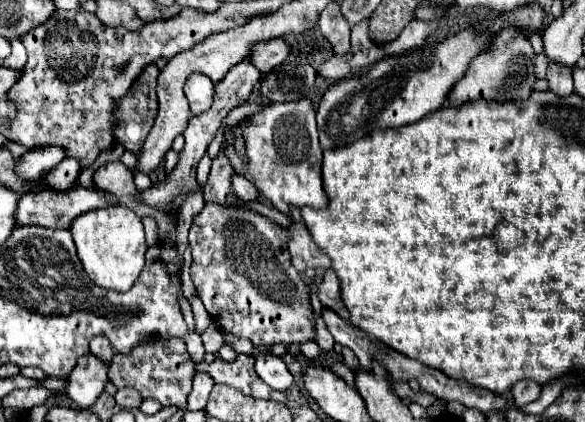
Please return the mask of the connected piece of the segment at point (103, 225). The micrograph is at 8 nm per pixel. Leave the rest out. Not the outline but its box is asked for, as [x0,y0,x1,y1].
[71,207,145,291]

